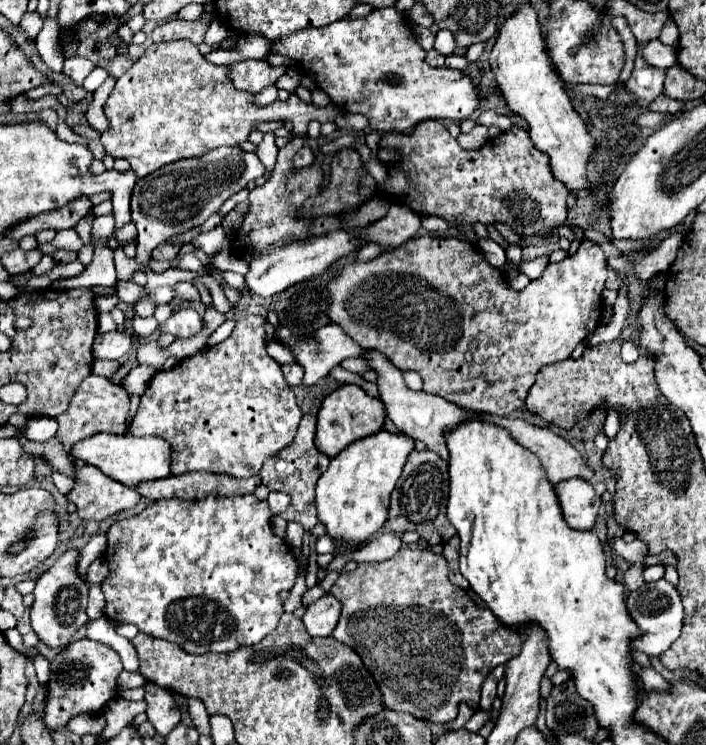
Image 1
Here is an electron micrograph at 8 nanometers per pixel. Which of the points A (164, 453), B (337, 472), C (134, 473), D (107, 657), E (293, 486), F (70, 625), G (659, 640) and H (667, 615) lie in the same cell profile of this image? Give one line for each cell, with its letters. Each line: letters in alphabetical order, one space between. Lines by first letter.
A C
B
D
E
F
G H

